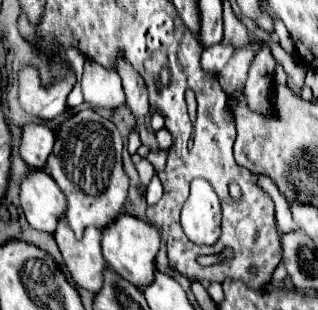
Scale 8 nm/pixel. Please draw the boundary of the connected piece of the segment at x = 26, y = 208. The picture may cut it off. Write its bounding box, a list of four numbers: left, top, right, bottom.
[21,169,67,233]

